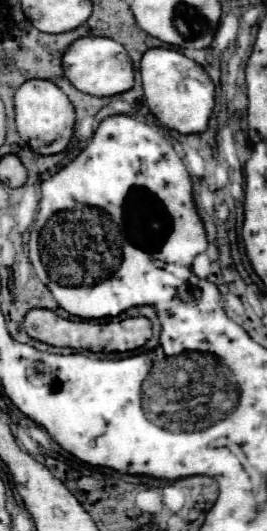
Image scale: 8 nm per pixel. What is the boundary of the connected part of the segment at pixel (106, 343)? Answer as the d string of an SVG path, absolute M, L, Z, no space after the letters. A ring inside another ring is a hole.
M35 308L29 310L25 316L25 332L45 344L51 346L69 346L77 350L91 350L91 352L129 352L141 348L151 338L151 320L145 316L139 318L125 318L121 322L105 322L105 324L93 324L83 320L67 320L57 316L53 310L47 308Z

